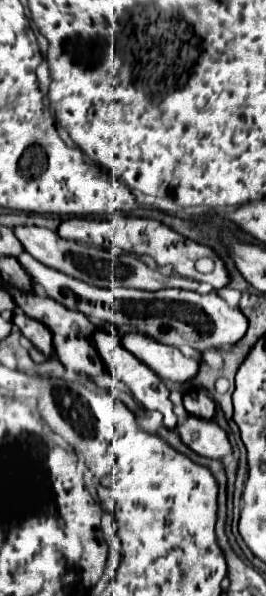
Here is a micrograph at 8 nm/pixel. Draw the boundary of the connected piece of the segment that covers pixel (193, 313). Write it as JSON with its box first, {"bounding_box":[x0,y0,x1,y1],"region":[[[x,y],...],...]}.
{"bounding_box":[17,253,247,353],"region":[[[21,253],[17,259],[31,275],[33,283],[45,287],[51,299],[57,299],[57,303],[69,309],[81,311],[87,317],[107,321],[113,327],[117,327],[121,333],[143,333],[163,345],[171,345],[171,347],[189,345],[191,349],[205,353],[207,349],[229,351],[247,331],[245,315],[237,307],[229,307],[215,291],[207,295],[199,295],[195,291],[183,291],[183,289],[161,289],[151,293],[151,291],[121,287],[121,297],[117,299],[113,291],[87,285],[61,271],[49,269],[37,259],[33,259],[29,253]]]}

